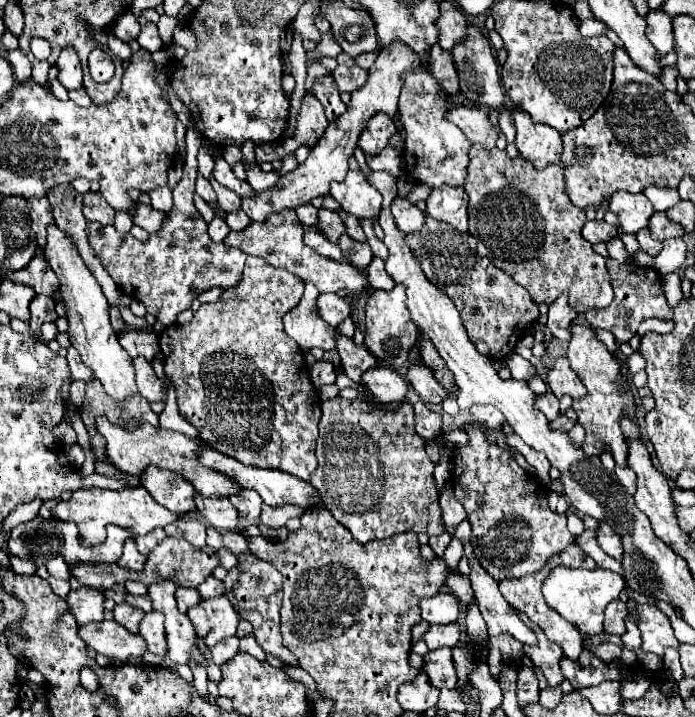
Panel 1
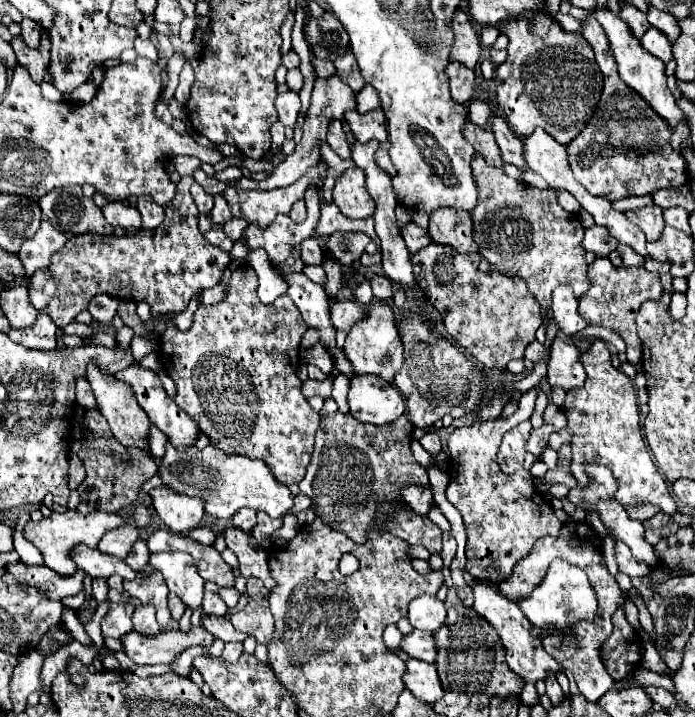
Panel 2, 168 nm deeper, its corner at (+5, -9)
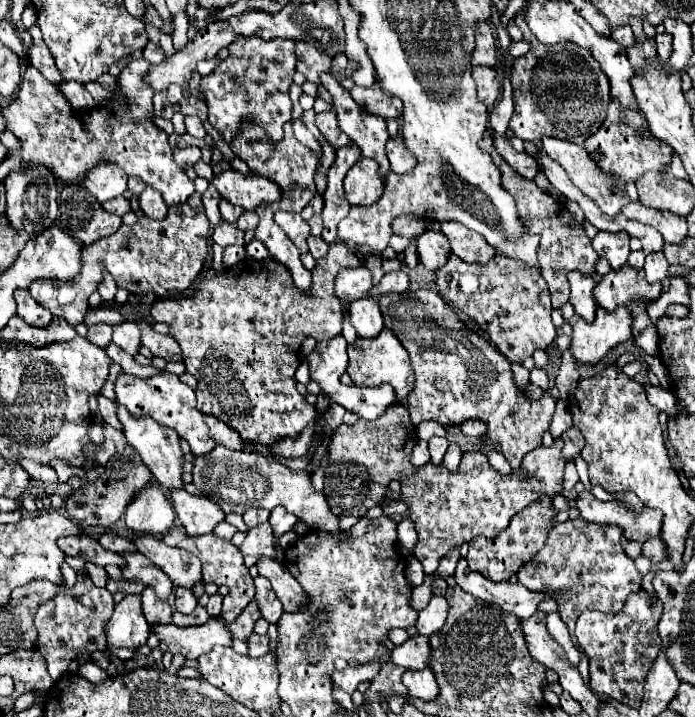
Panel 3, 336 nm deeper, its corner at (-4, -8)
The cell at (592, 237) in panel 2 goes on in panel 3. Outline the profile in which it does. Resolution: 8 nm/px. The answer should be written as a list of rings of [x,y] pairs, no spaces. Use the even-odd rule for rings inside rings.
[[[598,232],[598,236],[592,240],[592,244],[594,244],[594,250],[598,252],[598,256],[608,258],[612,268],[618,270],[628,262],[628,254],[630,254],[628,240],[630,240],[630,236],[626,232],[616,232],[616,234]]]

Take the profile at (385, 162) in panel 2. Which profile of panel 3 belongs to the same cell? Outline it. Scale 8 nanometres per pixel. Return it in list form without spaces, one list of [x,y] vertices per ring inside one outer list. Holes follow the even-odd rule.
[[[402,134],[390,138],[390,142],[386,144],[386,152],[388,152],[388,160],[390,160],[390,170],[396,174],[404,174],[416,166],[414,156],[410,156],[410,152],[406,152],[406,148],[404,148]]]

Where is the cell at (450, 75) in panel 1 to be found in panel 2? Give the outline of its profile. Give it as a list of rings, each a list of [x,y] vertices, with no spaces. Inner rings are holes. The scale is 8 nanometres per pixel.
[[[449,63],[445,67],[445,73],[449,77],[449,89],[451,89],[451,97],[457,103],[467,103],[473,95],[475,89],[475,73],[473,69],[461,65],[461,63]]]

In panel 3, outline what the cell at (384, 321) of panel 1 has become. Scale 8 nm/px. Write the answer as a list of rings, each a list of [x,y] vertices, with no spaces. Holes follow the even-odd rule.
[[[384,328],[374,340],[370,338],[358,338],[352,346],[348,346],[348,376],[356,386],[380,386],[380,384],[390,384],[396,394],[396,402],[404,402],[408,394],[414,390],[414,372],[410,366],[410,358],[406,348],[398,342],[394,332]]]

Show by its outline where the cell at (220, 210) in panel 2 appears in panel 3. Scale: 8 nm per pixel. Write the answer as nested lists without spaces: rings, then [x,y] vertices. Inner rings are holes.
[[[222,200],[222,202],[220,202],[220,212],[222,212],[222,220],[226,220],[226,222],[230,222],[230,224],[236,224],[238,216],[242,214],[242,208],[238,208],[238,206]]]

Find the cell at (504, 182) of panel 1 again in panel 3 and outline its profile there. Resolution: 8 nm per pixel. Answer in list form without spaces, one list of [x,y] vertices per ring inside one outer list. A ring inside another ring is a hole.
[[[486,128],[484,138],[480,142],[480,148],[484,152],[488,152],[494,162],[498,164],[498,168],[502,170],[502,186],[512,192],[516,196],[518,202],[518,212],[528,228],[530,234],[538,234],[542,236],[540,240],[540,250],[538,250],[538,260],[540,260],[540,270],[542,270],[542,278],[546,280],[550,294],[552,294],[552,306],[554,308],[562,308],[568,300],[568,292],[570,292],[570,284],[566,274],[572,270],[580,270],[586,276],[594,274],[594,262],[598,260],[598,254],[592,248],[592,240],[584,234],[582,224],[578,224],[570,212],[566,210],[566,206],[558,204],[550,194],[538,190],[538,186],[532,180],[524,180],[522,176],[518,176],[518,172],[514,172],[506,160],[496,152],[494,148],[494,134]]]

